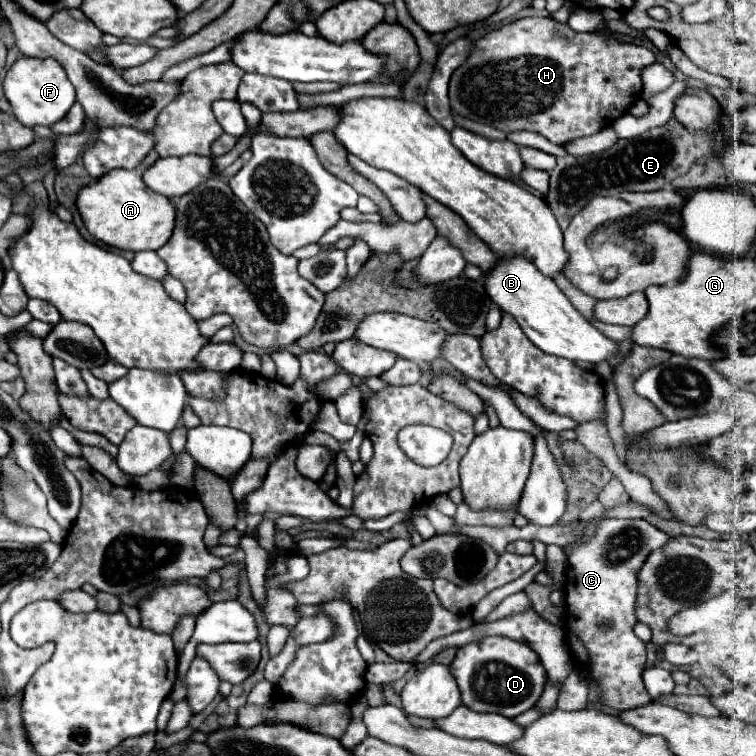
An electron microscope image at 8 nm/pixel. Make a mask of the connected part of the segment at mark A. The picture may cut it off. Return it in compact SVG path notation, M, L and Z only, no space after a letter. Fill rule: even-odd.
M152 150L144 158L144 164L140 164L140 168L134 168L132 172L128 170L108 172L108 176L100 180L100 184L96 184L94 180L90 186L80 190L78 210L84 218L88 232L94 238L118 250L132 250L132 252L158 250L170 240L176 224L176 206L170 202L170 198L152 192L142 180L144 170L148 170L148 166L152 166L158 158L160 156Z

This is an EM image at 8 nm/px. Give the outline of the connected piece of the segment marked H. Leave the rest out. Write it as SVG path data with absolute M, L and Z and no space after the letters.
M550 16L548 18L520 18L520 20L514 20L506 26L500 26L498 30L490 30L488 34L484 34L482 38L478 38L474 42L474 48L472 52L468 54L466 62L462 66L458 66L450 78L450 108L454 114L462 116L462 118L468 118L468 120L476 120L476 122L484 122L484 124L490 124L494 128L500 128L504 132L516 132L516 130L532 130L532 132L538 132L542 136L546 136L550 142L554 144L560 144L564 146L566 142L570 140L576 140L576 138L582 138L582 136L590 136L590 134L596 134L598 130L606 128L608 124L612 124L616 118L620 118L622 114L626 114L626 110L640 98L640 92L642 92L642 80L640 80L640 72L644 66L656 62L656 56L654 52L650 52L648 48L644 46L636 46L636 44L624 44L624 42L618 42L614 36L602 36L598 32L588 32L588 34L580 34L580 32L574 32L572 28L568 28L568 24L560 24L556 20L552 20Z

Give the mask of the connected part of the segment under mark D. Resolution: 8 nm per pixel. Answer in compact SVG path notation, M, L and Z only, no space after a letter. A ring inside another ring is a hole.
M486 636L478 642L460 646L450 670L462 692L462 704L476 712L490 712L494 706L494 714L506 718L530 710L542 696L546 684L546 674L542 674L542 664L536 652L506 636Z

